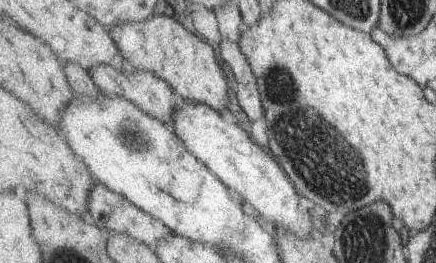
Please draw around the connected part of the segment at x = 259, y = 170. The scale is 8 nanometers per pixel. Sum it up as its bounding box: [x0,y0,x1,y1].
[173,99,315,237]

